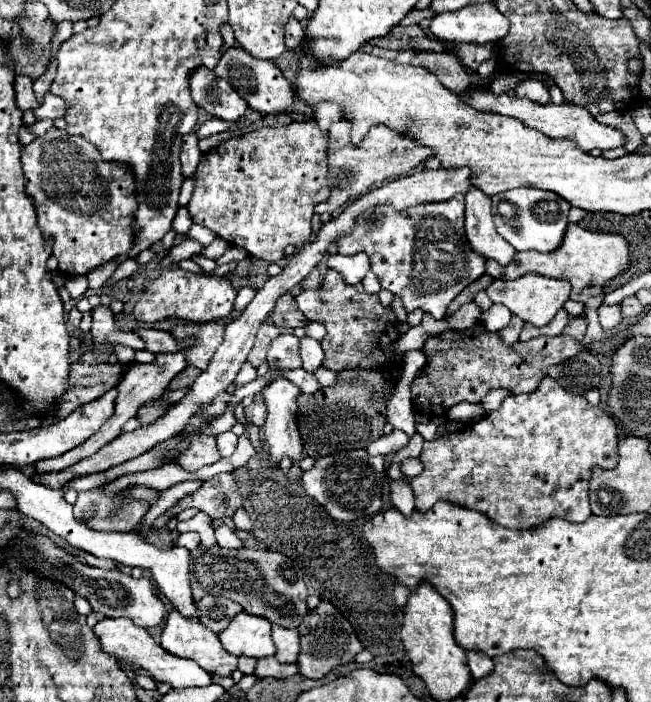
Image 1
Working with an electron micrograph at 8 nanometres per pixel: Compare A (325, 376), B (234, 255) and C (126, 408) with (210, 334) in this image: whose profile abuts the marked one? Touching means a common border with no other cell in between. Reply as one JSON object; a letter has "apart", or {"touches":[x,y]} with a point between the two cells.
{"A":"apart","B":"apart","C":{"touches":[184,358]}}

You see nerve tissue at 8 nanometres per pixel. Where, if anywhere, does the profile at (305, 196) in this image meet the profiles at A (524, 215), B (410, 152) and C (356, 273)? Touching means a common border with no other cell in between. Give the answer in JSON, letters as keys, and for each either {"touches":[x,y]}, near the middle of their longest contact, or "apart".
{"A":"apart","B":{"touches":[327,173]},"C":"apart"}

